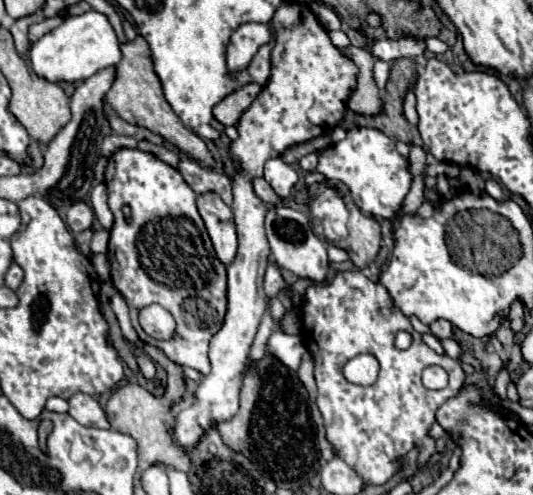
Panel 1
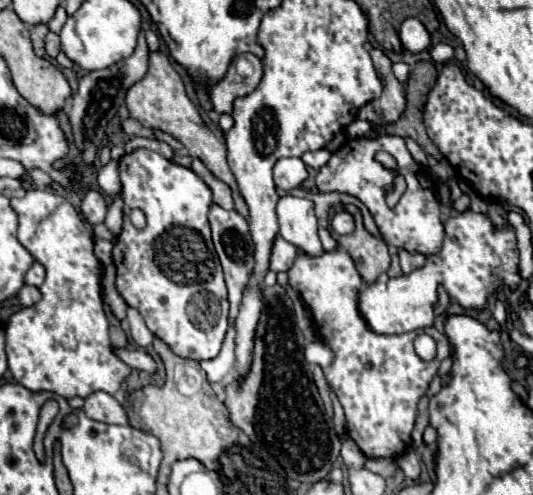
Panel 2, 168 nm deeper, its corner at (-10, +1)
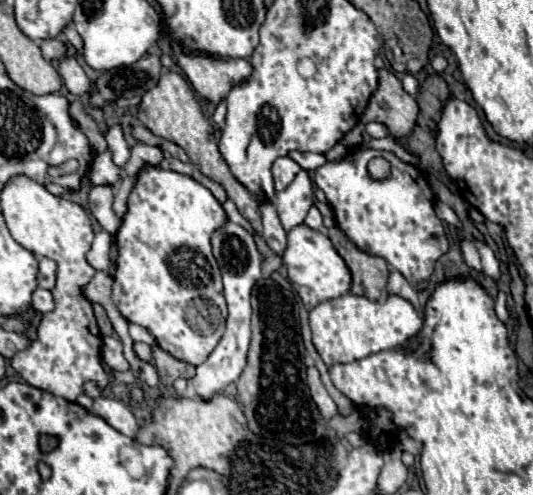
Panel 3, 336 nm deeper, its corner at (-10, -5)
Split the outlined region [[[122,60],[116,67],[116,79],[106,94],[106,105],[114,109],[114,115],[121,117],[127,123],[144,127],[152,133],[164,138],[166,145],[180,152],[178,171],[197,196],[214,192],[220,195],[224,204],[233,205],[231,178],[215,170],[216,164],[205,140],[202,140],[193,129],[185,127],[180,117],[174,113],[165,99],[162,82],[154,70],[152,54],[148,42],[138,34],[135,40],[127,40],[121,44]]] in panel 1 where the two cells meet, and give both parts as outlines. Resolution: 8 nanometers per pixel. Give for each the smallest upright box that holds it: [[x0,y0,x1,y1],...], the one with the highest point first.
[[106,34,216,168],[177,154,233,205]]

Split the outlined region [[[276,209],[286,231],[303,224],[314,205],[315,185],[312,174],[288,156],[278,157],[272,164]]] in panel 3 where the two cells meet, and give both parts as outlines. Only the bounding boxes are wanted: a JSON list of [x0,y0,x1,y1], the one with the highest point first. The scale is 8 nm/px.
[[271,156,301,192],[276,169,315,231]]

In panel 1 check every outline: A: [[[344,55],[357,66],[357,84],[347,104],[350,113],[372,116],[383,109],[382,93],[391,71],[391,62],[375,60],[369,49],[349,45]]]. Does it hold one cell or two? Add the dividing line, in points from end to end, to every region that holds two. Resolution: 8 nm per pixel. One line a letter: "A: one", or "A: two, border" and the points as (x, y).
A: two, border (375, 60), (372, 67), (372, 75), (375, 84), (382, 92)

